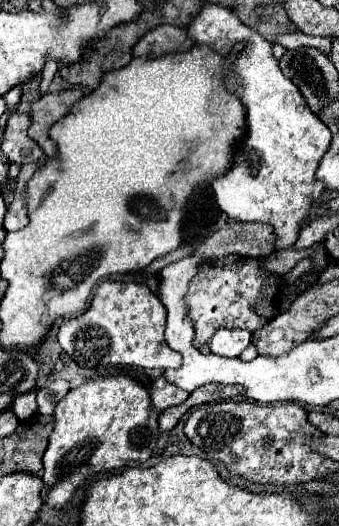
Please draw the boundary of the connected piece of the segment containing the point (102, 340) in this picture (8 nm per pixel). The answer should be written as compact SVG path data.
M106 280L98 286L98 292L92 298L90 308L60 326L58 342L62 350L82 368L100 368L100 366L138 366L138 368L178 368L182 356L174 352L164 340L164 326L166 326L166 308L162 306L160 298L150 292L146 284L140 282L114 282Z

